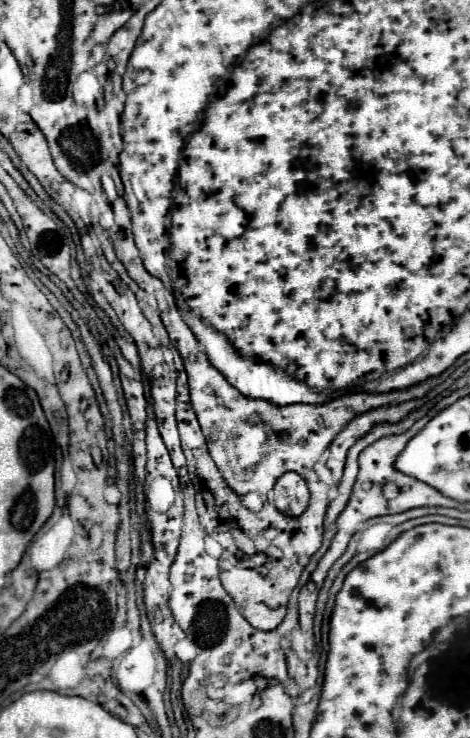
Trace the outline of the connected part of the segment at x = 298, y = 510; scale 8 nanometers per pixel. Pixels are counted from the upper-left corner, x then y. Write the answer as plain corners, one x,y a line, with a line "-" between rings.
286,472
274,486
274,506
286,516
300,516
308,508
310,492
302,476

